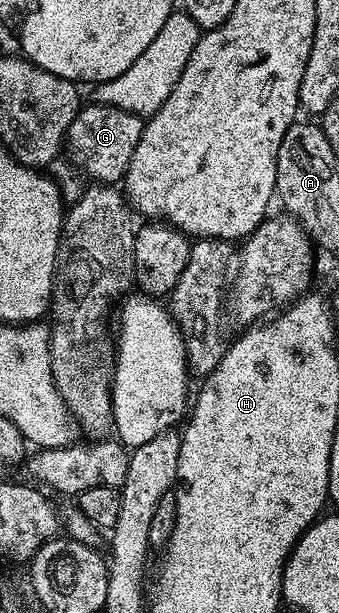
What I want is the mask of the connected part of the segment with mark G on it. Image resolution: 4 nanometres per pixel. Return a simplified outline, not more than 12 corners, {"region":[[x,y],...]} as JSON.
{"region":[[83,105],[65,153],[87,179],[121,183],[143,115]]}

